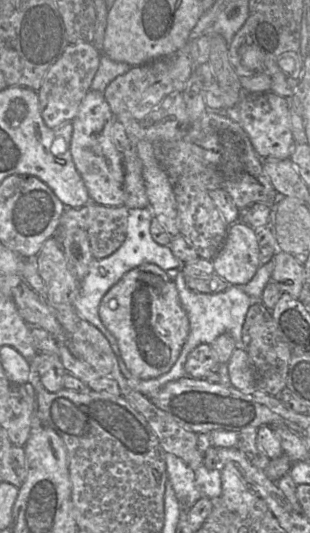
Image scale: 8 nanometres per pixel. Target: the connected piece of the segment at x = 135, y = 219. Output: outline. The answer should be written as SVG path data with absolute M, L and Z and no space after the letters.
M135 208L128 210L128 228L127 235L118 250L106 258L93 259L91 264L96 265L96 270L100 270L100 273L104 274L104 277L110 275L110 278L120 280L128 271L142 265L142 264L155 264L159 266L164 271L169 269L177 268L179 271L175 276L175 281L177 283L176 287L180 290L188 291L193 296L196 296L196 291L190 289L186 285L185 276L180 271L182 263L175 257L169 246L159 245L154 241L150 233L150 225L153 219L153 213L149 208Z

